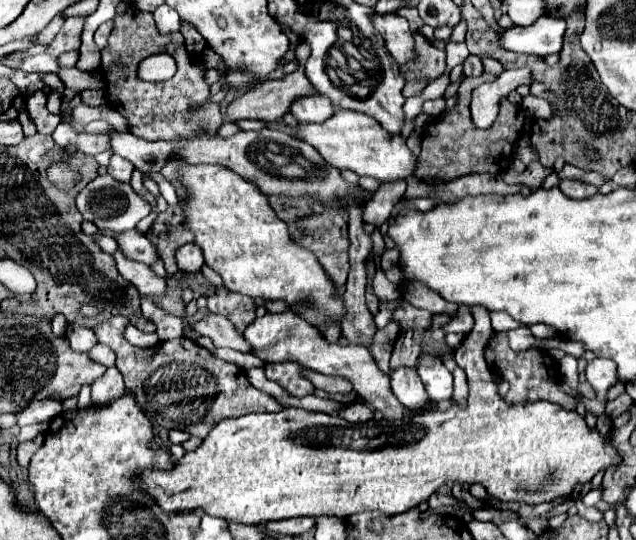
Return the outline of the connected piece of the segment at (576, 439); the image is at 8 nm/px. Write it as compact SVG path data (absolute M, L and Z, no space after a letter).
M473 306L473 318L475 318L475 326L473 332L455 348L455 362L459 364L459 368L465 370L467 378L469 378L469 406L459 408L459 406L451 406L445 412L437 412L437 410L425 410L425 412L417 412L411 414L411 418L401 424L399 420L395 422L387 422L387 420L369 420L365 424L351 424L345 422L343 418L339 418L337 414L323 414L323 412L309 412L309 410L301 410L301 408L285 408L277 414L245 414L241 418L225 418L225 422L219 422L209 434L207 438L201 442L201 446L197 446L191 452L185 452L185 456L181 460L175 462L173 470L165 472L165 470L157 470L157 468L145 468L139 470L141 478L137 488L141 492L145 492L149 498L153 498L165 512L195 512L195 510L203 510L205 514L211 516L219 516L225 518L229 522L239 522L239 524L261 524L267 520L287 520L287 518L297 518L297 516L339 516L339 518L347 518L351 514L359 514L363 510L381 510L385 514L399 514L405 512L413 506L419 506L423 500L427 500L431 496L431 492L435 492L439 486L443 486L447 480L453 482L461 482L461 484L483 484L485 490L489 492L489 496L501 500L501 502L525 502L525 504L541 504L541 502L551 502L557 496L565 496L571 494L575 484L585 484L589 482L601 468L609 468L611 464L619 462L619 454L617 450L611 446L609 438L603 440L603 436L599 434L599 430L589 430L585 420L577 414L577 412L567 412L557 404L551 402L527 402L527 404L515 404L509 406L499 394L497 394L497 384L493 382L493 374L491 370L487 370L485 366L485 356L483 350L489 344L491 336L493 336L493 328L489 322L489 310L485 310L483 306Z

